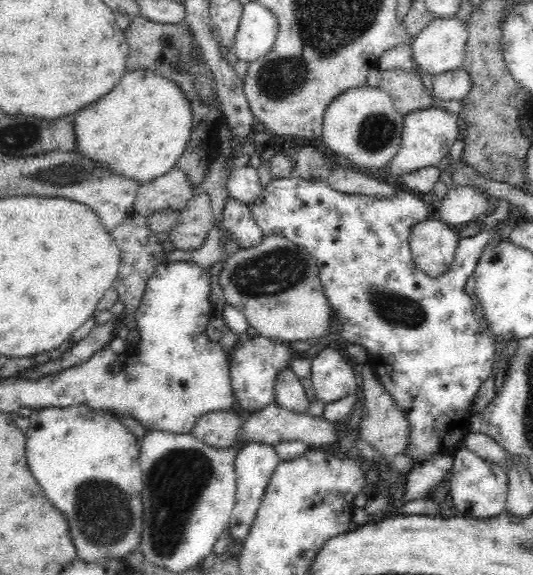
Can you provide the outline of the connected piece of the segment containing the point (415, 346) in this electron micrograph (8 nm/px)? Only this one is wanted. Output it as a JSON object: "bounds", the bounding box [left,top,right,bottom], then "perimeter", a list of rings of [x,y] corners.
{"bounds":[248,171,515,466],"perimeter":[[[291,171],[289,177],[274,178],[260,193],[260,196],[254,201],[248,203],[249,211],[253,215],[253,221],[257,227],[262,231],[264,236],[283,236],[287,240],[301,246],[305,251],[311,254],[315,259],[318,269],[318,276],[320,277],[320,284],[324,288],[325,297],[327,297],[328,305],[332,308],[332,317],[336,320],[337,339],[341,339],[343,343],[351,343],[353,345],[360,345],[365,351],[367,359],[366,365],[372,367],[376,380],[380,382],[385,390],[393,397],[395,404],[399,406],[409,421],[409,443],[408,448],[405,449],[405,455],[411,460],[413,466],[421,466],[427,461],[433,460],[437,455],[444,458],[453,455],[457,450],[465,447],[467,436],[469,433],[468,422],[470,417],[474,415],[471,411],[473,401],[479,387],[495,373],[493,364],[496,363],[496,344],[498,340],[492,335],[486,323],[483,322],[475,312],[475,305],[473,299],[469,296],[465,284],[469,275],[471,275],[476,268],[478,259],[481,257],[482,250],[496,237],[499,236],[505,229],[509,229],[515,224],[511,222],[511,216],[508,215],[497,222],[494,228],[482,230],[475,236],[460,238],[457,253],[455,253],[454,261],[450,268],[439,274],[438,276],[429,276],[423,270],[417,269],[412,253],[410,250],[410,236],[413,227],[422,221],[429,220],[428,208],[421,197],[416,196],[415,192],[407,191],[402,188],[394,193],[394,196],[389,198],[373,198],[365,197],[364,194],[348,194],[341,193],[333,189],[329,184],[321,181],[305,180],[299,177],[294,171]]]}

